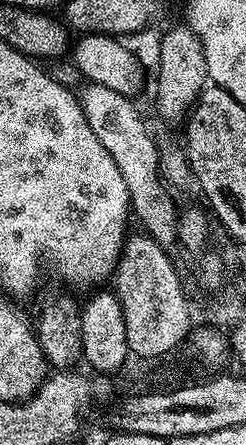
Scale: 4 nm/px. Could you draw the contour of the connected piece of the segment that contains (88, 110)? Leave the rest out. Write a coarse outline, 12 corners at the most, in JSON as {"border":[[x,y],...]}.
{"border":[[84,84],[93,135],[125,175],[131,213],[164,247],[179,213],[132,98]]}

